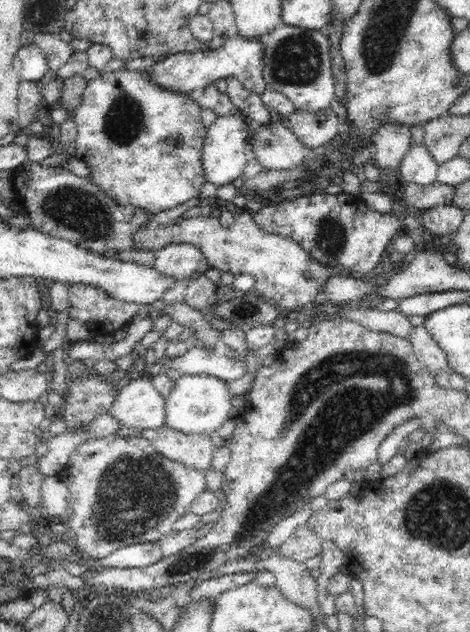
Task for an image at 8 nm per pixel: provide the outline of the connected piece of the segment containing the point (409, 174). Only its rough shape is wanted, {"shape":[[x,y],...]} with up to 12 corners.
{"shape":[[413,144],[400,170],[407,183],[431,185],[439,167],[425,146]]}

